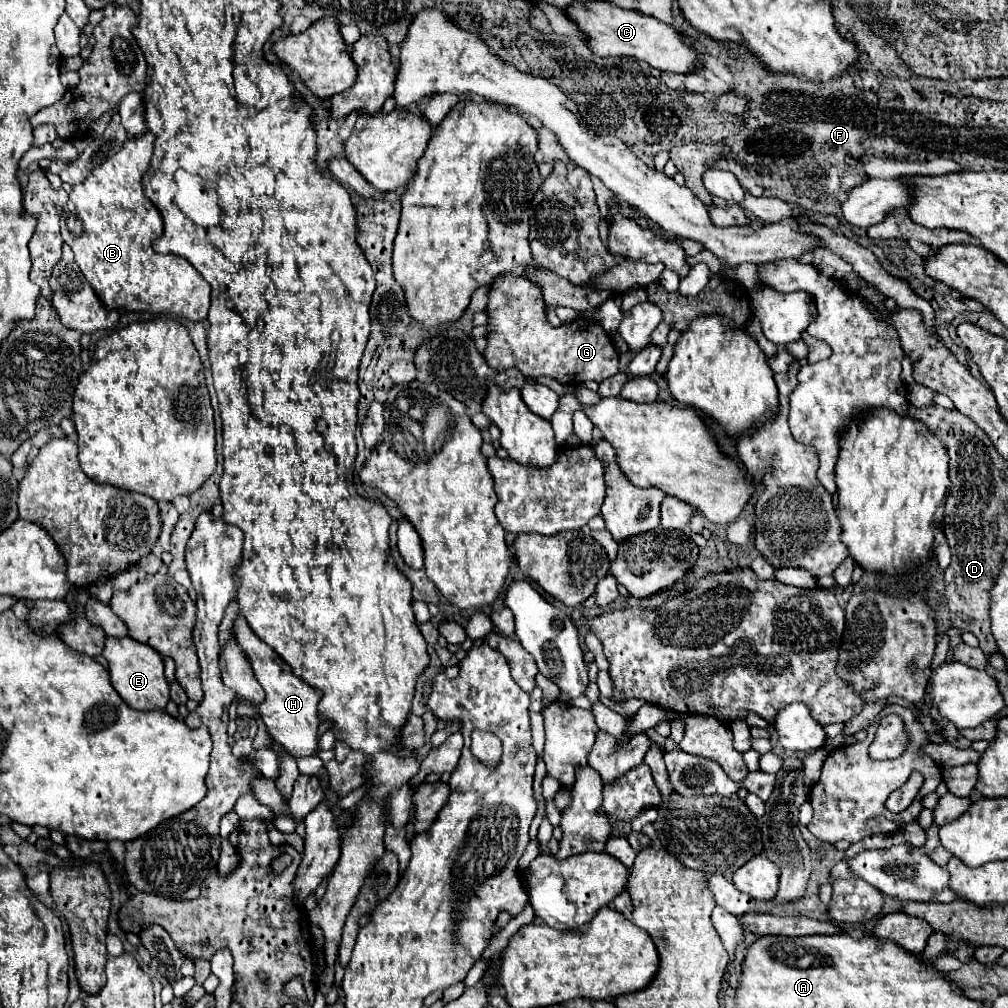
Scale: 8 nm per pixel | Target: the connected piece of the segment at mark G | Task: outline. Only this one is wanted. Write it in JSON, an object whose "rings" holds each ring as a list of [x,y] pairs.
{"rings":[[[496,275],[488,289],[488,335],[484,359],[490,367],[498,371],[516,367],[524,375],[546,375],[566,385],[578,385],[588,379],[600,383],[618,373],[620,357],[598,321],[576,319],[572,323],[552,327],[546,319],[546,303],[540,287],[526,277]]]}

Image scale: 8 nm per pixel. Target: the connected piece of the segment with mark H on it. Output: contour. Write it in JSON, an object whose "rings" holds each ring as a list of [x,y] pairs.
{"rings":[[[242,615],[234,619],[234,637],[236,637],[236,643],[242,647],[242,651],[246,653],[258,683],[266,691],[266,699],[260,705],[260,715],[262,715],[264,725],[268,727],[268,733],[274,737],[276,743],[284,745],[296,757],[314,755],[318,751],[316,733],[318,733],[320,721],[318,721],[316,707],[320,701],[320,693],[308,687],[302,679],[298,679],[292,673],[292,669],[276,655],[276,651],[256,637],[256,633],[250,629],[250,625],[246,623]]]}

